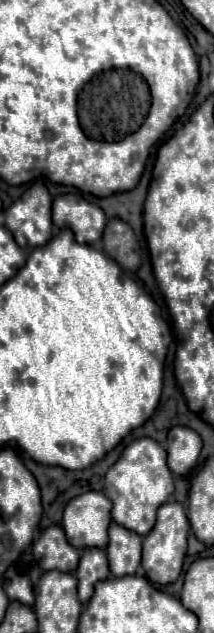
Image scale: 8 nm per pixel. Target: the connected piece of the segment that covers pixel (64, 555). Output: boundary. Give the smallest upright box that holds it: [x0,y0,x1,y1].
[33,526,79,572]

